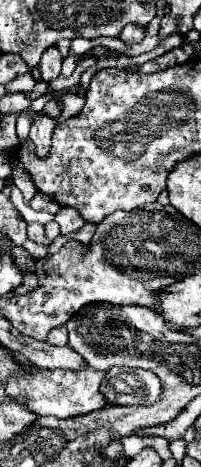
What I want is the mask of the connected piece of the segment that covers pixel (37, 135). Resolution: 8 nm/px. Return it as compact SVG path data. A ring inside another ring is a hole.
M23 112L31 122L31 132L29 132L29 138L33 140L33 144L37 146L37 152L39 154L47 154L49 152L49 146L51 146L51 134L57 126L57 118L45 114L45 112Z

